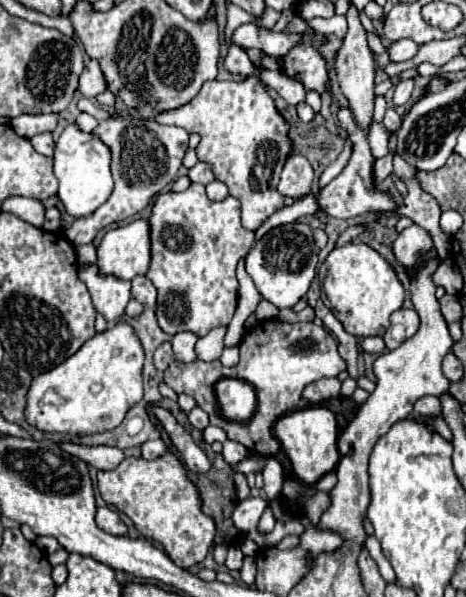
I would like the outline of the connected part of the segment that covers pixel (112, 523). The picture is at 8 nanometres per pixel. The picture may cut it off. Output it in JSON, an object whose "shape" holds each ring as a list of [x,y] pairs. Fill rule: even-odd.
{"shape":[[[108,506],[98,508],[98,512],[96,512],[96,524],[98,524],[98,528],[102,528],[104,532],[114,534],[114,536],[126,536],[128,534],[128,528],[122,522],[122,518],[118,516],[118,512],[112,510],[112,508],[108,508]]]}

